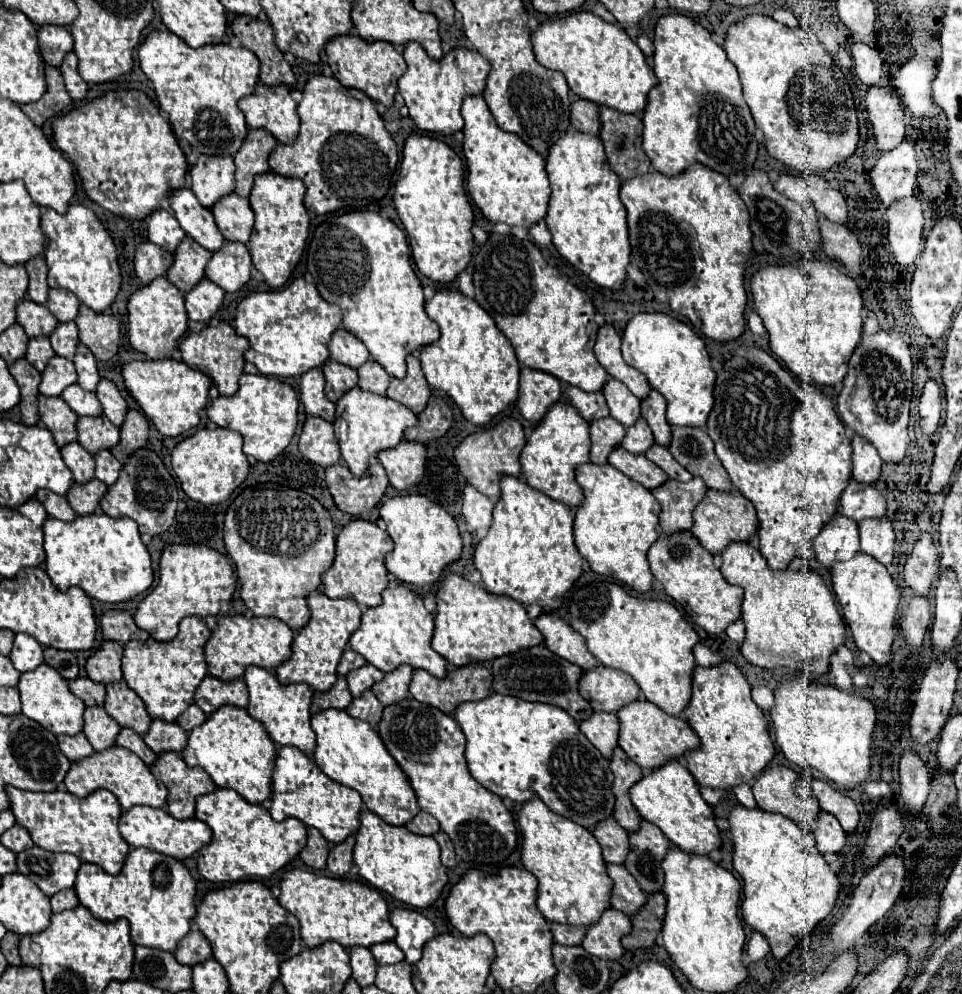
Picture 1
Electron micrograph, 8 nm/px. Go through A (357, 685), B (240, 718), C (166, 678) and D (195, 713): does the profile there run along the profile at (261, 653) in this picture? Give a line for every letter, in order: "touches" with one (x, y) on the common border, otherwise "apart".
A: apart
B: apart
C: touches (204, 654)
D: apart

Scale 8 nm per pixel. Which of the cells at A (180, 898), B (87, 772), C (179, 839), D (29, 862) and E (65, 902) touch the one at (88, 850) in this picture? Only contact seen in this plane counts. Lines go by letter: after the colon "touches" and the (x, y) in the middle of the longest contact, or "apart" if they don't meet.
A: touches (105, 870)
B: touches (99, 789)
C: touches (121, 833)
D: touches (59, 853)
E: apart

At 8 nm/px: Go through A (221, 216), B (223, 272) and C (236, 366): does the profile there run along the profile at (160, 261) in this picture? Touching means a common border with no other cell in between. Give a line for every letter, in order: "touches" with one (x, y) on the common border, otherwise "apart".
A: apart
B: apart
C: apart

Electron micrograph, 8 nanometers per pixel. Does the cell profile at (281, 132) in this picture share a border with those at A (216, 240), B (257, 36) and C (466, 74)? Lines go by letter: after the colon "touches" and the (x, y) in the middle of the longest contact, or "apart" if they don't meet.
A: apart
B: touches (276, 85)
C: apart

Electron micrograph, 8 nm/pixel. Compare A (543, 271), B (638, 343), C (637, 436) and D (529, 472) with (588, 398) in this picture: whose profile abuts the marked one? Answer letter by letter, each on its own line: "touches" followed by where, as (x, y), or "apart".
A: touches (583, 389)
B: apart
C: apart
D: touches (577, 411)

